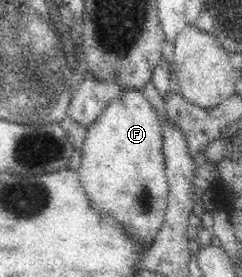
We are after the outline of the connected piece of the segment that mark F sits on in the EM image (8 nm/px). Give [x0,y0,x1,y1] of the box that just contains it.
[77,90,169,260]

